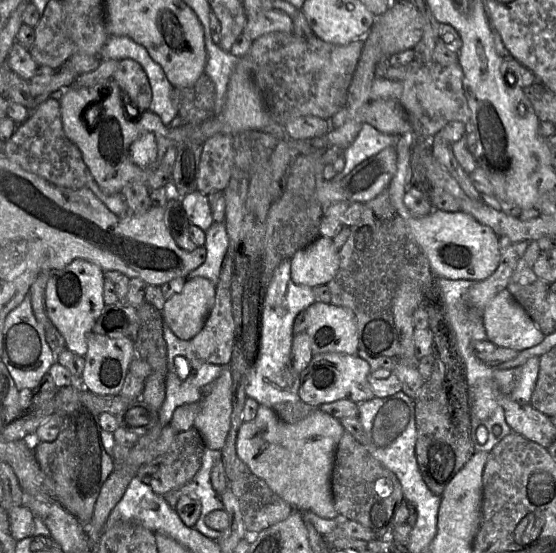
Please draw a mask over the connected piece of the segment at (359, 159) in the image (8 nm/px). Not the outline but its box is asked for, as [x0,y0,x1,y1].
[334,123,398,180]

